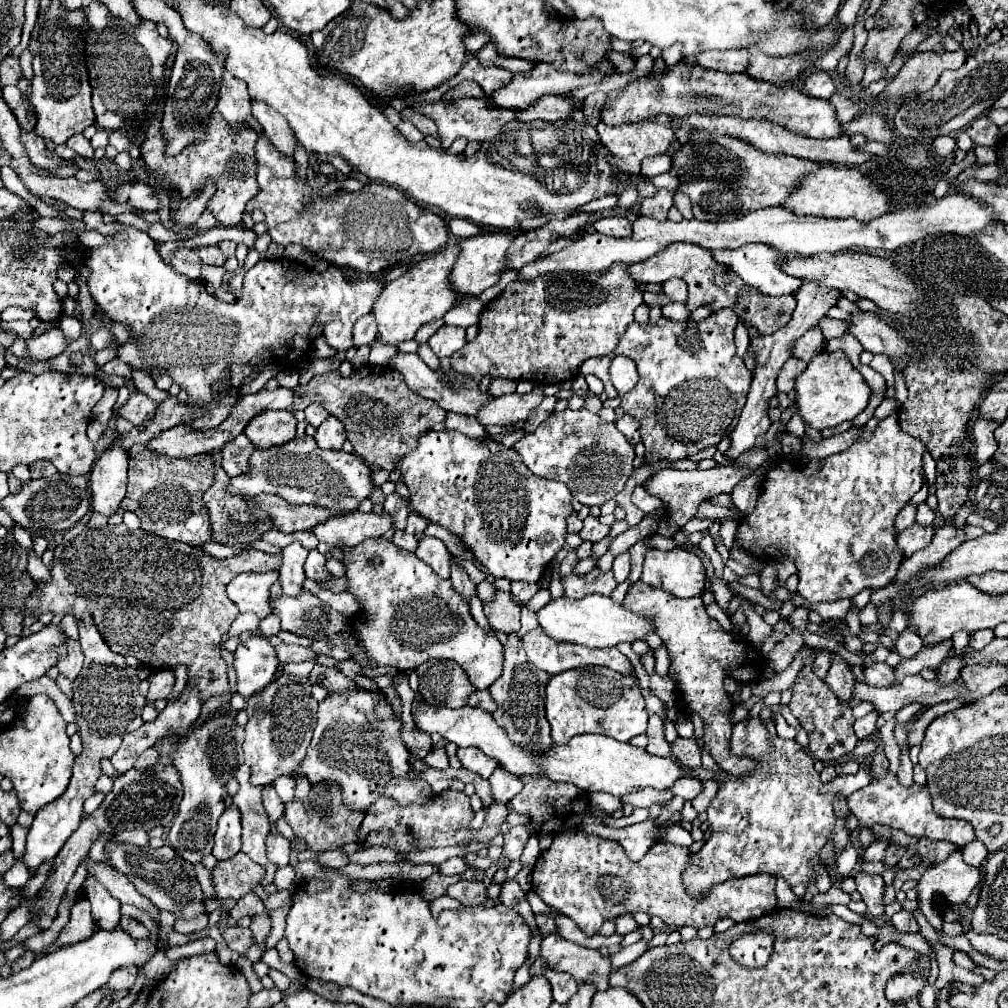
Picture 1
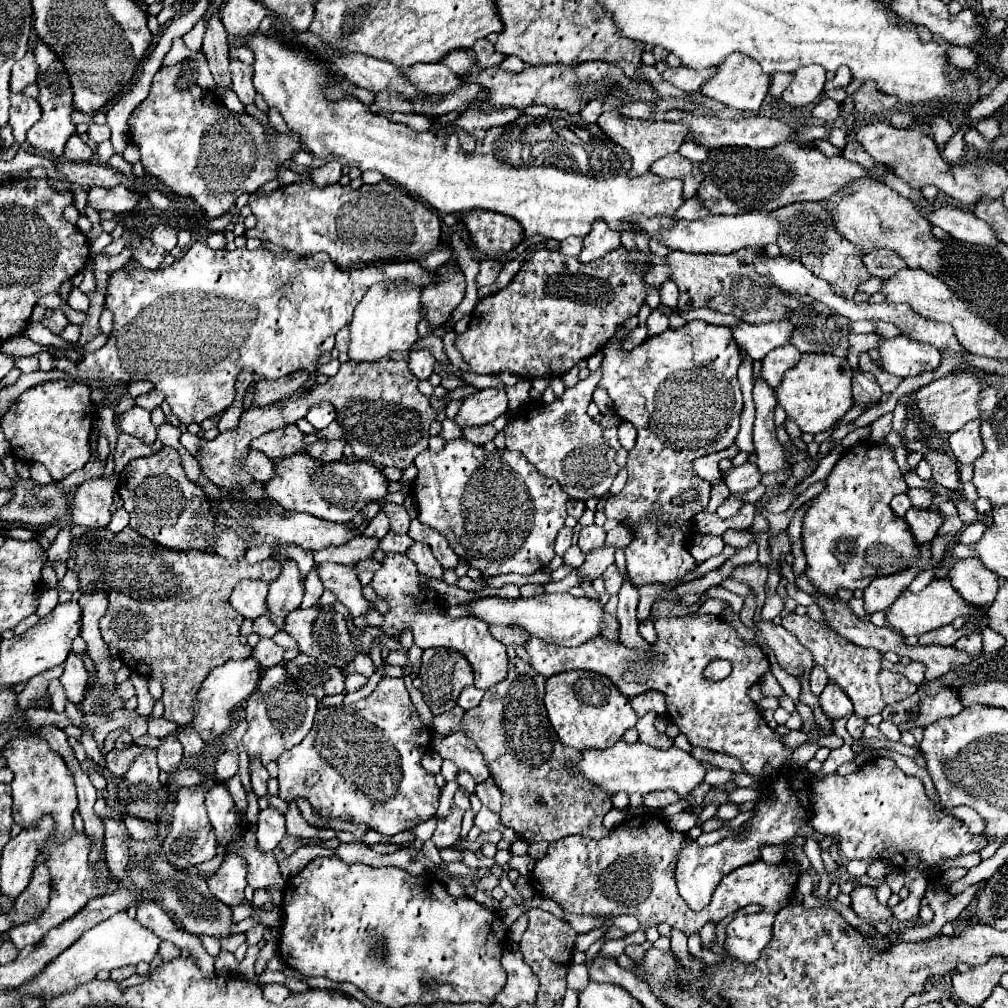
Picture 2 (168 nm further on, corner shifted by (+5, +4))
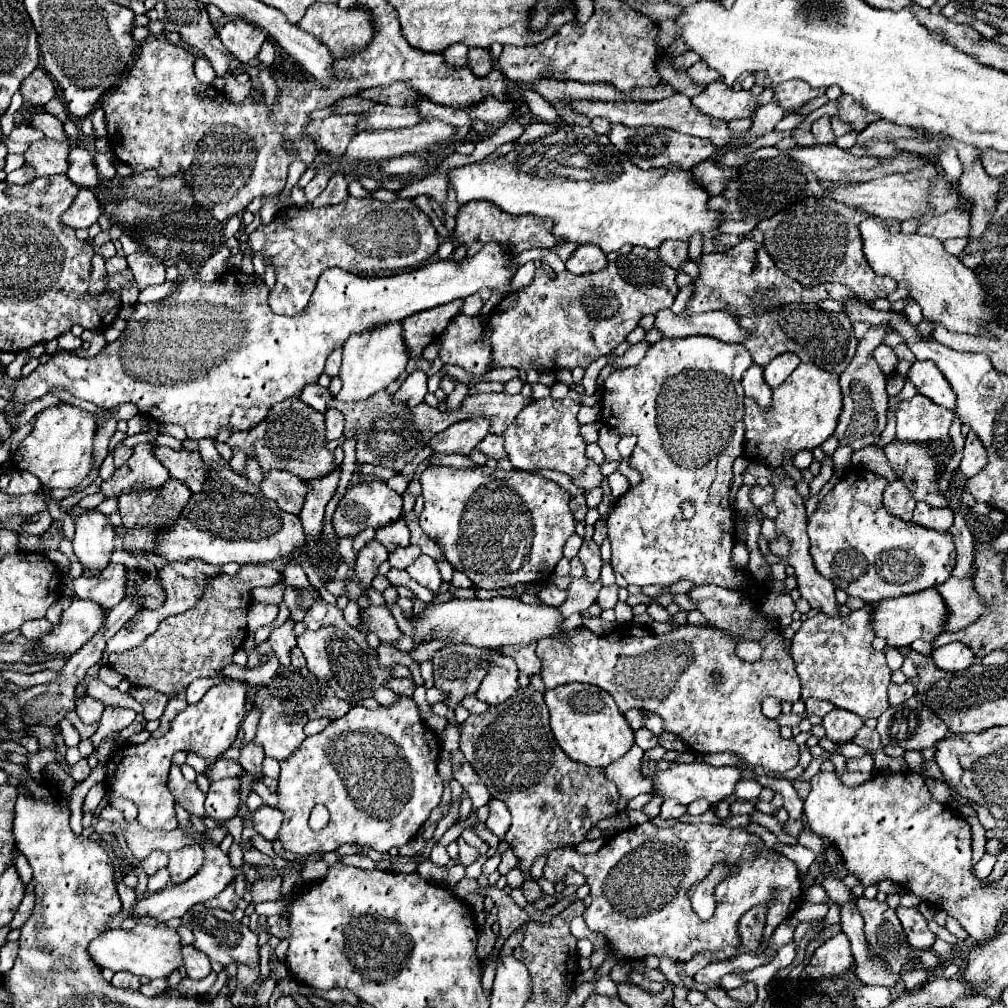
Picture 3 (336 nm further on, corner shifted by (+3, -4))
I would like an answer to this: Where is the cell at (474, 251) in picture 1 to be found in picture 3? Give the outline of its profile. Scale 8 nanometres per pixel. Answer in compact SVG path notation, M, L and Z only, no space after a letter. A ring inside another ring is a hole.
M455 299L455 303L439 305L427 311L419 311L407 319L403 319L403 333L411 355L421 355L423 349L437 341L447 325L461 313L463 299Z

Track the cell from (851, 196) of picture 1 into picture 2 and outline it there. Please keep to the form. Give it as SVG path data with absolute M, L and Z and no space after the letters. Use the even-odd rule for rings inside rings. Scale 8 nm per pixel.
M857 181L851 187L851 195L847 197L831 197L827 199L827 207L833 213L835 229L859 249L873 253L879 249L895 251L911 269L923 269L931 275L941 273L941 241L933 237L933 227L915 205L901 197L897 191L889 189L879 181Z

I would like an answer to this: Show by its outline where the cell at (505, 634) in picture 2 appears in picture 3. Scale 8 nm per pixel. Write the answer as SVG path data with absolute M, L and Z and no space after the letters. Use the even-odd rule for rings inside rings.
M501 647L501 653L513 657L519 671L527 675L537 675L541 671L541 663L539 657L535 655L535 647Z

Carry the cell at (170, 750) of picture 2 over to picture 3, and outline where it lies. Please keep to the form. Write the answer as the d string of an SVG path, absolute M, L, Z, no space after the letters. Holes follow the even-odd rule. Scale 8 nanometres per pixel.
M171 765L167 787L171 789L175 801L179 801L189 813L193 813L197 817L205 817L205 809L203 809L205 795L199 791L197 785L191 785L183 779L183 773L181 773L179 765Z

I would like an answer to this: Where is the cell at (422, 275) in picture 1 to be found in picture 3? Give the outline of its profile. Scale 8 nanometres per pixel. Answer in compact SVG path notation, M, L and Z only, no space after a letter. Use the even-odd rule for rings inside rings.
M383 323L381 327L373 327L369 331L355 333L343 345L343 367L341 367L341 381L343 389L339 391L337 399L341 401L361 401L385 389L391 381L395 381L407 367L409 361L409 347L403 337L403 323Z

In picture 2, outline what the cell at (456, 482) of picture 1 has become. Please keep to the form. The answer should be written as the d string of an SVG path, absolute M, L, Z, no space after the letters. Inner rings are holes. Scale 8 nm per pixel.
M453 439L441 453L419 453L415 457L415 467L419 469L419 475L413 483L413 495L419 501L417 519L445 535L457 557L469 567L481 571L485 579L505 573L533 575L535 571L545 569L555 557L553 545L567 519L565 503L569 495L565 495L555 479L543 477L533 465L529 465L521 453L507 449L485 453L483 447L477 447L467 439Z

